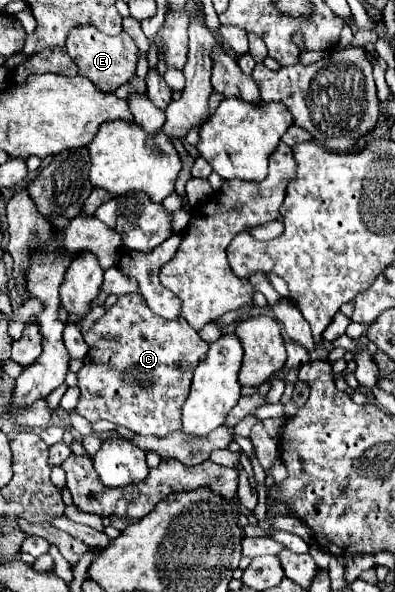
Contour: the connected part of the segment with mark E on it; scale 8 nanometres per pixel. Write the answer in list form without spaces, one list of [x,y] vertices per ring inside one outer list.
[[[89,24],[77,26],[67,36],[67,52],[77,64],[79,74],[89,78],[103,92],[115,92],[121,84],[125,84],[135,76],[137,46],[127,32],[121,32],[117,36],[107,36],[99,32],[95,26],[89,26]]]

